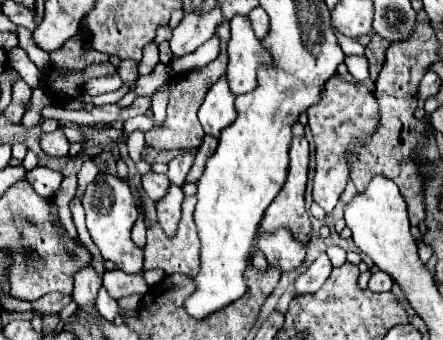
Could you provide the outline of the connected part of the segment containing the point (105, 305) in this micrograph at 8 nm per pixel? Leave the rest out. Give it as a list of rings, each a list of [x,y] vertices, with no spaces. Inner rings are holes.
[[[105,287],[99,289],[99,295],[97,295],[97,299],[95,299],[95,309],[97,309],[107,321],[113,321],[117,316],[122,316],[123,318],[131,316],[135,317],[138,313],[137,310],[122,313],[119,305],[117,305],[117,301],[107,293]]]

